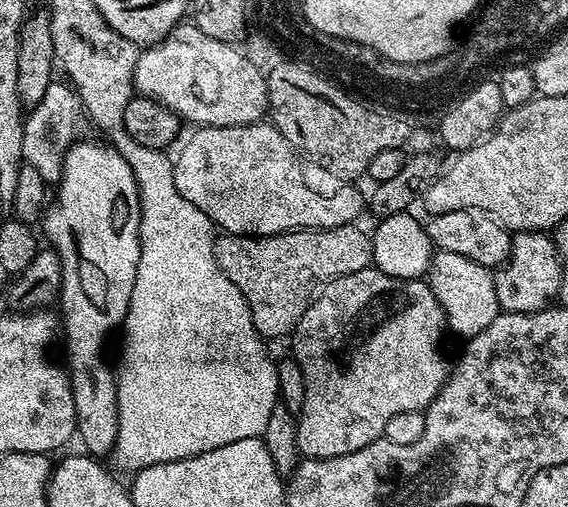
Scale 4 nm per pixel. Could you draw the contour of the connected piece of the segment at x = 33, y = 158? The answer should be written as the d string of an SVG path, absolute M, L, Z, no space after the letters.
M50 82L42 100L38 105L31 107L23 121L22 159L38 171L46 184L56 184L61 178L62 155L77 141L80 116L82 117L81 99L67 83L60 82Z

